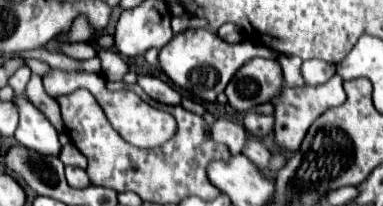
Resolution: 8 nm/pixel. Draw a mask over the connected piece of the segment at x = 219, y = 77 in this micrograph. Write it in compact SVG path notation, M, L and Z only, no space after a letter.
M188 29L184 33L174 35L172 41L168 41L160 49L158 61L160 61L162 71L170 77L170 81L174 85L178 85L180 89L192 93L194 97L198 97L202 101L216 101L216 95L224 91L224 87L228 85L232 75L240 69L240 65L244 65L252 57L274 59L276 53L266 49L264 45L256 45L252 41L242 41L242 43L230 45L230 43L224 43L216 33L212 33L208 29Z

